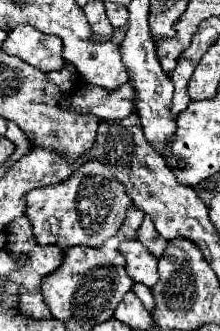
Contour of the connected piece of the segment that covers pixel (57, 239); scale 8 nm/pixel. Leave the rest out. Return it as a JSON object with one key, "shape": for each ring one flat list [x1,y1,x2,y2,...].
{"shape":[[100,161,84,163,70,181,60,185,32,189,26,193,26,217,32,225,34,237,40,245,56,245,66,251,72,245,100,247,114,237,124,223,126,211,132,207,132,199,124,193,124,187,106,171]]}

